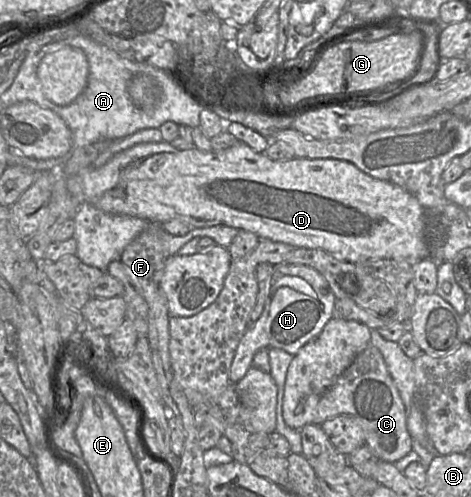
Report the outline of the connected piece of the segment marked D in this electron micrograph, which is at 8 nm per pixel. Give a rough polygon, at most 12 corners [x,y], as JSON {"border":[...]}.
{"border":[[142,143],[80,204],[350,263],[429,258],[425,209],[337,159]]}

